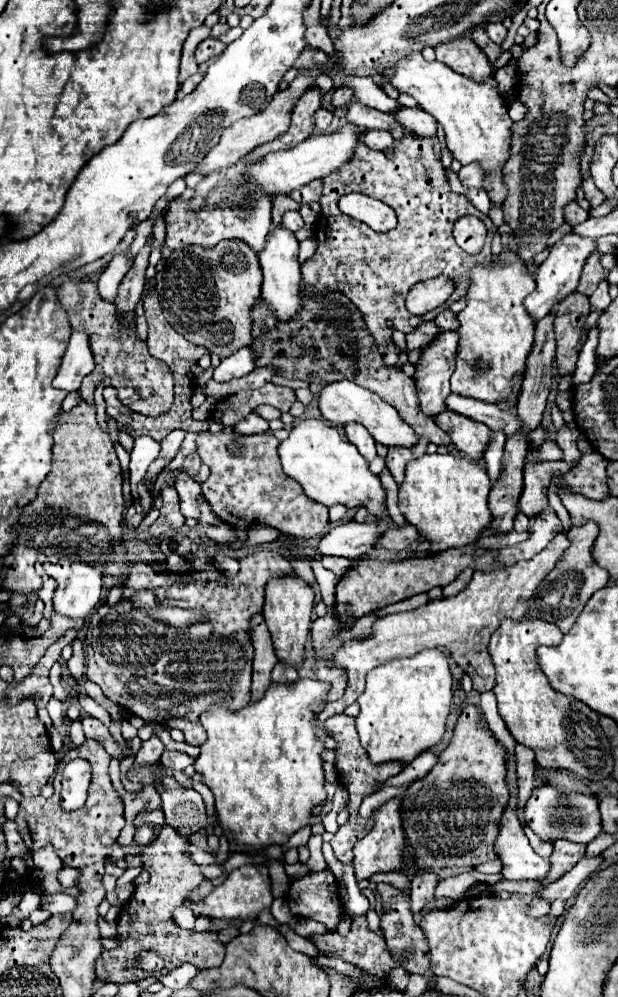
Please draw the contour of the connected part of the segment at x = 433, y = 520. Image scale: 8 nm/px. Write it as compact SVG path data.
M424 454L408 464L406 480L398 494L398 506L408 524L416 526L420 536L432 544L430 552L462 548L478 542L480 534L490 528L490 486L490 478L478 462L452 454Z

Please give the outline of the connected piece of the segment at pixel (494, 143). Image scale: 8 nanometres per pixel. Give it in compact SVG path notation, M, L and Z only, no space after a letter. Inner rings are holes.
M416 52L416 54L412 54L412 56L404 58L404 60L398 60L394 68L396 68L396 76L392 78L392 86L396 86L400 92L410 94L418 102L418 106L424 108L424 112L430 112L444 126L446 146L452 152L454 160L458 160L462 166L472 164L472 162L480 164L480 168L486 174L486 178L484 178L484 190L488 192L492 206L502 206L504 200L506 200L506 194L508 194L508 188L502 182L502 168L504 168L504 164L510 158L512 124L514 122L508 116L508 104L500 96L496 80L490 78L488 82L478 84L478 82L474 82L474 80L470 80L470 78L466 78L462 74L456 74L454 70L450 70L448 66L444 66L440 62L426 62L420 52Z

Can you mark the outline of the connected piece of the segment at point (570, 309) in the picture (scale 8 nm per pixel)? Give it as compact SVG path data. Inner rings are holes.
M572 292L558 304L556 320L554 320L554 334L558 342L556 364L558 364L560 376L572 374L576 368L578 352L586 340L584 330L586 330L588 314L590 314L590 302L580 292Z

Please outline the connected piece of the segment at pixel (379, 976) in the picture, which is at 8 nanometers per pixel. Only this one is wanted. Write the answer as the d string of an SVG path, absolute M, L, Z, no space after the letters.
M358 916L352 920L352 926L350 926L350 932L346 936L340 936L340 934L312 934L308 936L308 940L312 944L316 944L316 948L320 952L324 952L328 958L340 958L348 964L354 964L358 966L360 970L364 970L368 976L374 976L376 980L386 980L386 976L390 974L392 968L398 968L400 966L400 960L394 960L388 946L386 946L386 940L376 934L374 930L368 928L368 920L366 916Z

